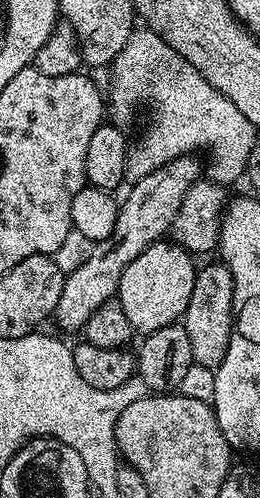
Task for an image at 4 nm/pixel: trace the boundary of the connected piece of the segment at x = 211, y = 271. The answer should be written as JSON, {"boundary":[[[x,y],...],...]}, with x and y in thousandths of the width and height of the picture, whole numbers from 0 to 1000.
{"boundary":[[[827,524],[758,546],[746,560],[738,600],[715,618],[700,651],[738,687],[742,717],[758,731],[835,741],[858,727],[888,689],[896,639],[896,560],[869,532]]]}

